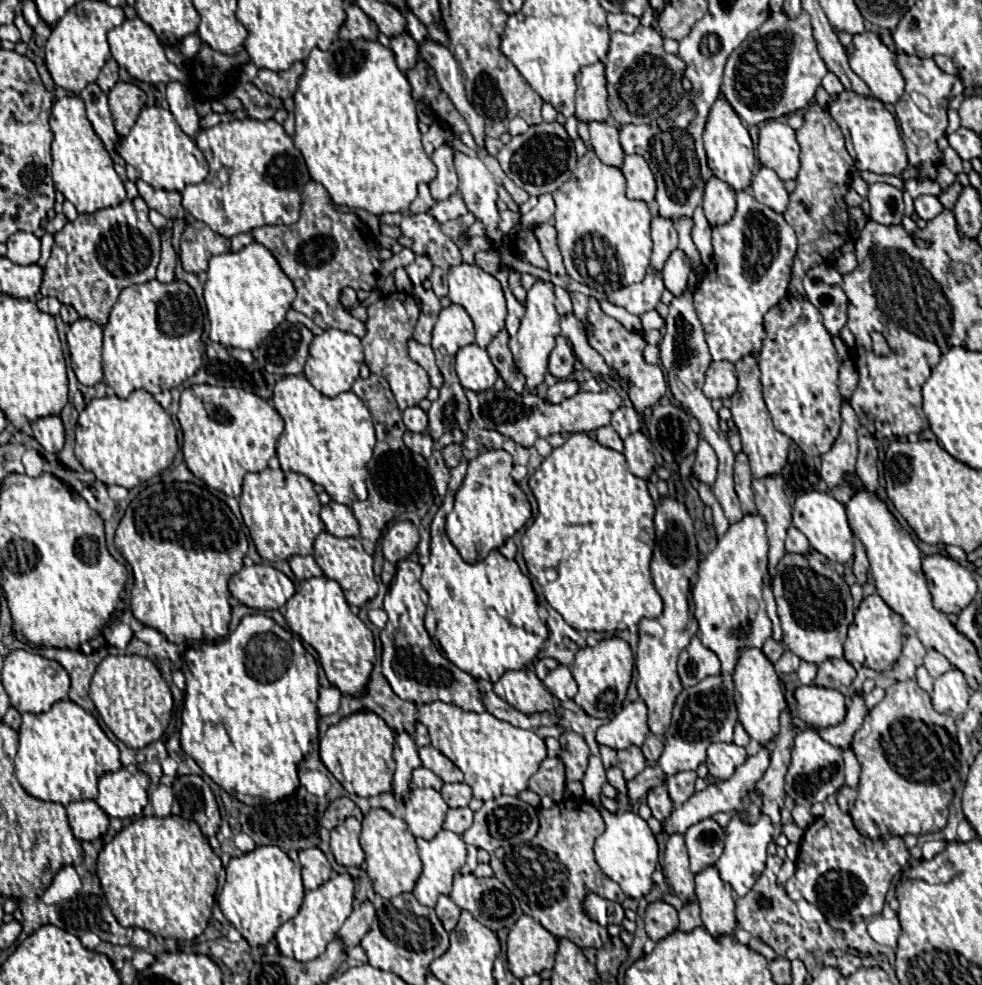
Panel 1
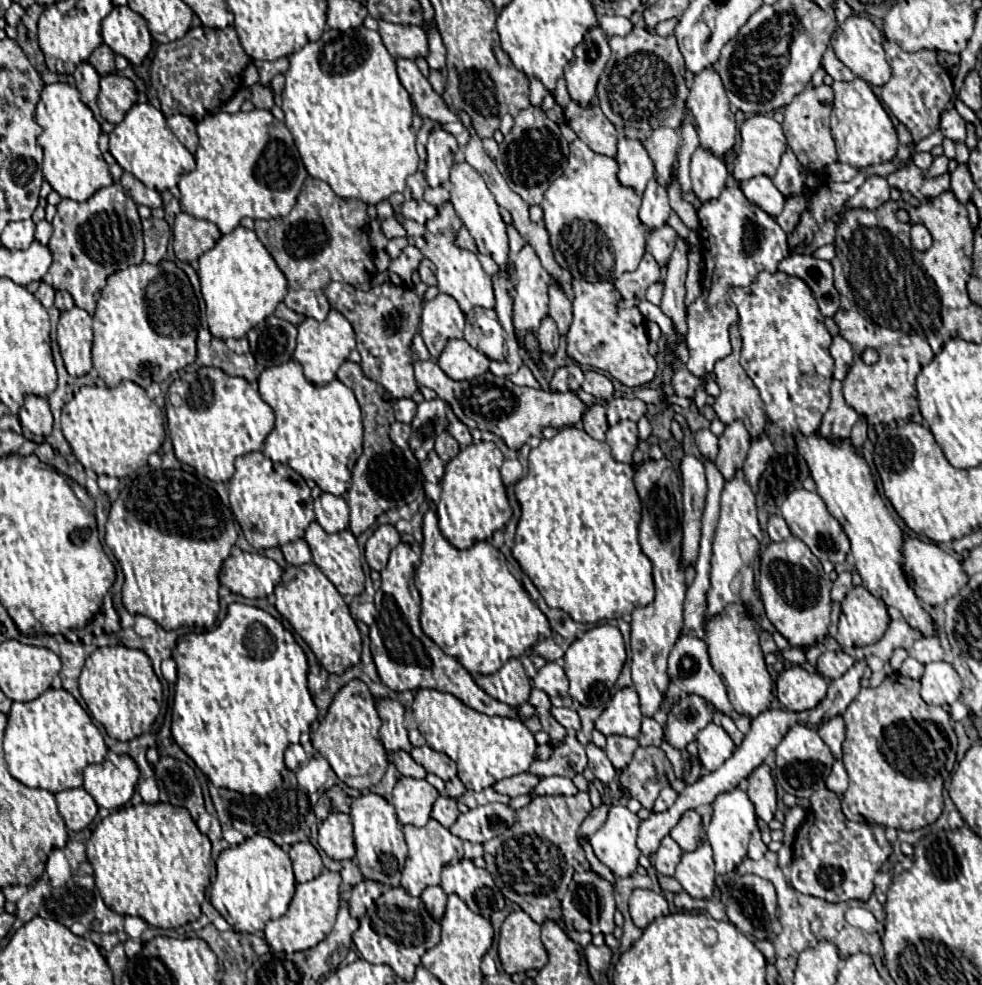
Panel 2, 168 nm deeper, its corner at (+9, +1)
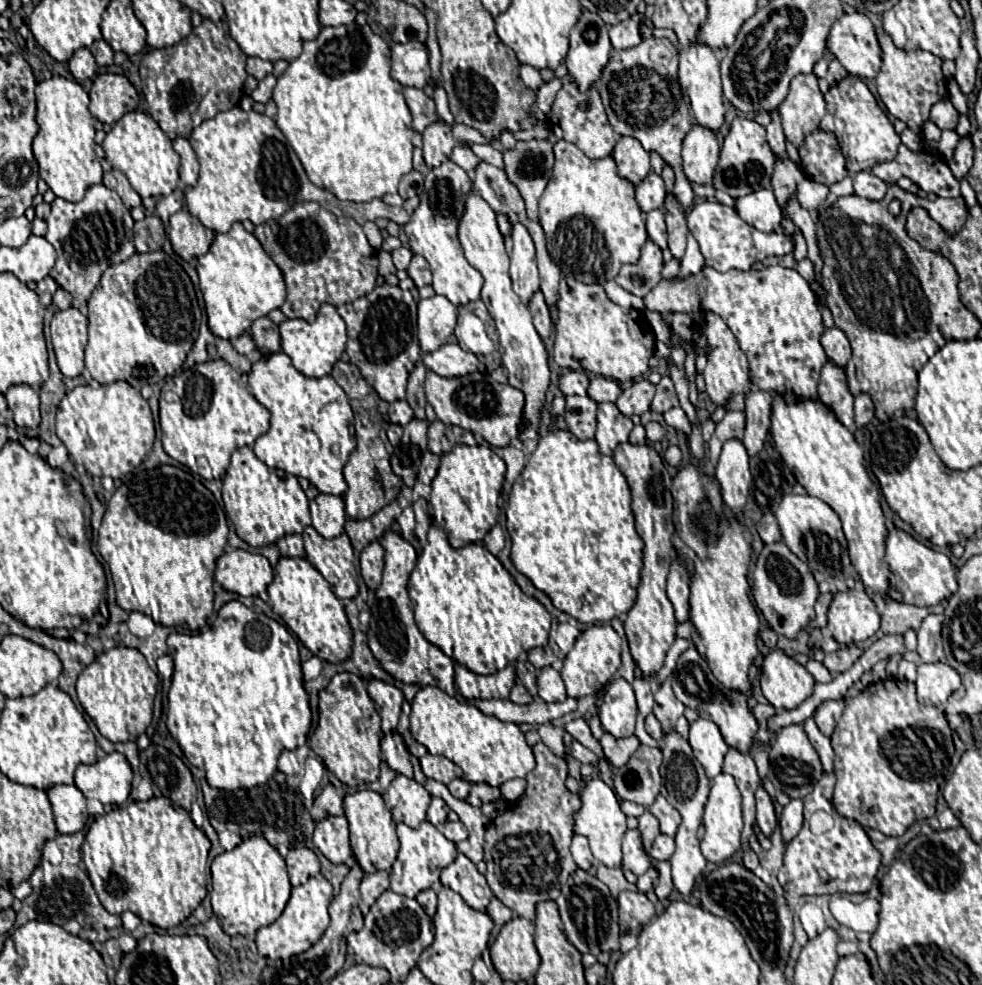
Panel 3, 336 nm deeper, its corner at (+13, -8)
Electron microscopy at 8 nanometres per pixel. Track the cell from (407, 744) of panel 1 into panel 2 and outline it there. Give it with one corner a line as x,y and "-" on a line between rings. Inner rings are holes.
381,699
377,703
379,717
383,721
383,727
379,731
381,741
385,745
385,751
393,755
395,751
413,751
413,745
409,743
407,729
403,727
403,705
391,699

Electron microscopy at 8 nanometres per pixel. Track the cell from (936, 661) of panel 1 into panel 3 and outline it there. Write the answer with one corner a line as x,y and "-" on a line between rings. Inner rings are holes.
931,614
919,626
917,652
921,656
921,662
945,662
943,642
941,642
941,620
943,614

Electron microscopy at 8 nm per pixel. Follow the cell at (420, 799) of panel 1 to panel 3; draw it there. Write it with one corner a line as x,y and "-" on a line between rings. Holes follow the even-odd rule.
397,774
397,778
383,794
383,800
391,810
395,822
403,822
411,828
417,828
427,816
431,794
423,788
423,784
415,782
413,778

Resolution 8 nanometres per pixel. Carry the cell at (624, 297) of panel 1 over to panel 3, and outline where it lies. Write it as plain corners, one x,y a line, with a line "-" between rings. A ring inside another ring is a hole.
647,240
641,248
639,260
635,264
621,266
615,282
627,292
643,298
651,288
655,288
655,284
659,284
661,268
663,268
661,248

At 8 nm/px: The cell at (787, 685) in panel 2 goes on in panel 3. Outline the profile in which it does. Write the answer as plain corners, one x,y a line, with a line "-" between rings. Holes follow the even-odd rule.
769,650
761,664
761,692
777,708
797,708
815,684
813,676
783,650

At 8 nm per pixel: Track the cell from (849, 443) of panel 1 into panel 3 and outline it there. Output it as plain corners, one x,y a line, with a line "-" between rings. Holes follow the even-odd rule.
827,360
825,366
821,368
817,392
819,392
819,400
823,400
837,414
839,422
845,424
849,430
853,430
855,428
855,422
853,422
855,396
849,390
845,368

